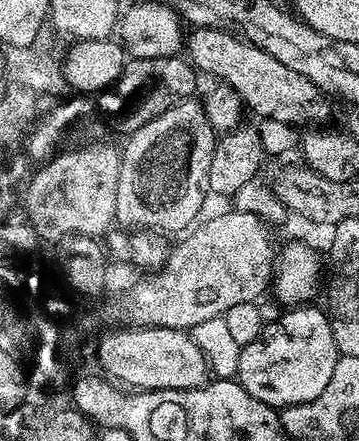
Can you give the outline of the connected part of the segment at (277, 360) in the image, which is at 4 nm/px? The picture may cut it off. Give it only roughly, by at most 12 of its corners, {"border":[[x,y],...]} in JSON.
{"border":[[325,309],[267,321],[236,381],[275,408],[308,404],[340,357]]}

